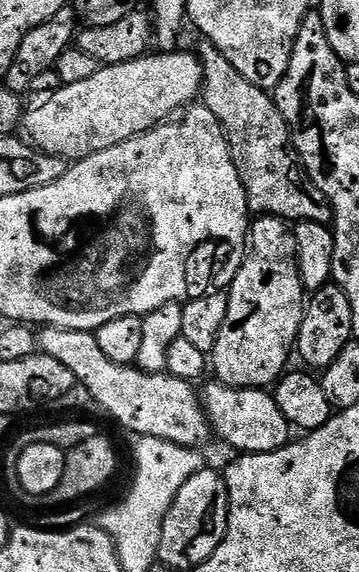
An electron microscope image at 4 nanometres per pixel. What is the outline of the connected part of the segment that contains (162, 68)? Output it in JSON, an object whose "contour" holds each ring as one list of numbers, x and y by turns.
{"contour":[[177,49,175,51,169,51,167,53,149,53,144,55,140,59,135,59,134,61,126,61,122,65,110,65,109,67,101,66,98,73,94,73,94,77,89,77,86,81,77,81,75,85,63,85,58,88,58,90,51,95,47,96,43,100,44,103,41,107,36,107,27,112,22,120,23,130,28,130,28,135,26,134,27,142,31,143,33,147,45,151,47,155,58,155,61,159,65,161,75,161,77,159,85,159,90,157,94,153,102,153,102,149,110,149,114,145,118,145,122,141,127,139,132,139,136,135,141,135,147,131,152,130,154,127,160,126,161,123,171,120,172,115,176,110,181,107,181,109,187,108,189,104,193,102,192,99,201,94,202,88,204,86,204,74,202,73,202,65,200,64,199,58,195,54,187,55,183,49]]}

